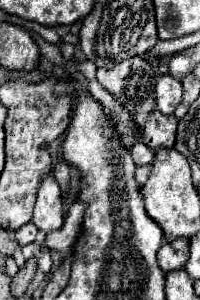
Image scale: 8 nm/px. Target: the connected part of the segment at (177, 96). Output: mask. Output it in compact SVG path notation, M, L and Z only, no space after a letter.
M161 75L157 81L157 89L155 89L155 101L157 101L157 109L165 115L171 115L177 105L181 103L181 81L171 77L171 75Z

